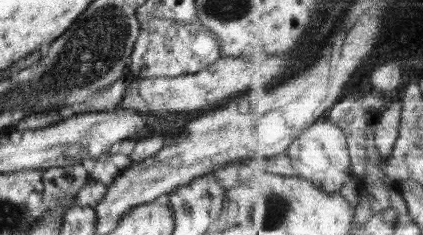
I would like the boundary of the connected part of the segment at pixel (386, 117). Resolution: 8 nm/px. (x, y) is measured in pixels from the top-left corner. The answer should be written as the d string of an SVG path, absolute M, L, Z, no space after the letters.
M399 99L385 110L378 125L375 126L377 145L386 158L392 154L392 148L400 136L400 126L402 126L402 101Z

